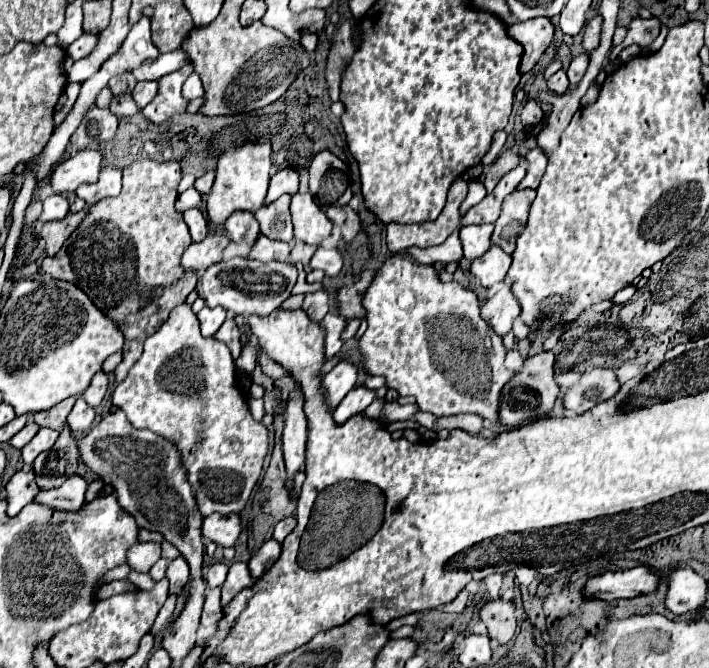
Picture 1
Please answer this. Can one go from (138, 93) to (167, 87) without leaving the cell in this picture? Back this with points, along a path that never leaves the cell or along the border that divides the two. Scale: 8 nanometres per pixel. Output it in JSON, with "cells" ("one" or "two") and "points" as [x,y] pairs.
{"cells":"two","points":[[143,109],[144,106],[150,104],[150,102],[152,102],[152,100],[155,98],[158,92],[158,81]]}

